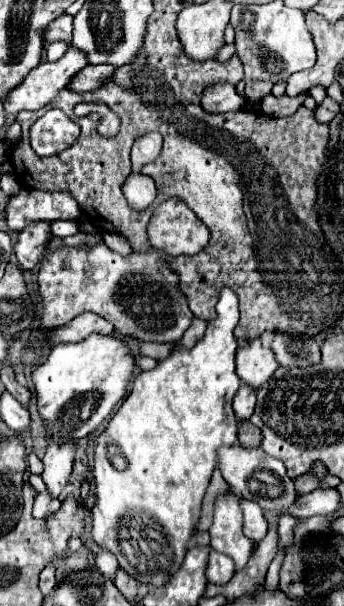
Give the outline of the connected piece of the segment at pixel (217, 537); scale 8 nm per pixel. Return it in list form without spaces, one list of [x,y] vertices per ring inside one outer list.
[[[227,492],[217,498],[215,520],[209,528],[211,548],[233,558],[235,568],[241,570],[253,554],[255,542],[249,540],[241,530],[241,510],[237,508],[239,496]]]

